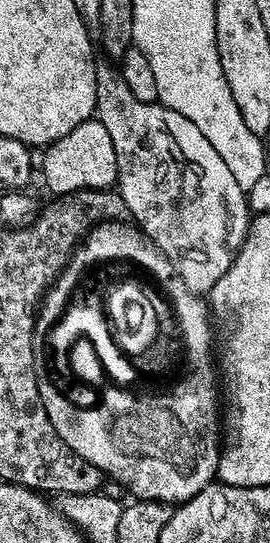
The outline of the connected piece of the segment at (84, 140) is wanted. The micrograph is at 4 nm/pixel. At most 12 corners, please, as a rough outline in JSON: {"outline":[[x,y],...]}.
{"outline":[[97,118],[47,145],[54,196],[117,183],[112,140]]}

